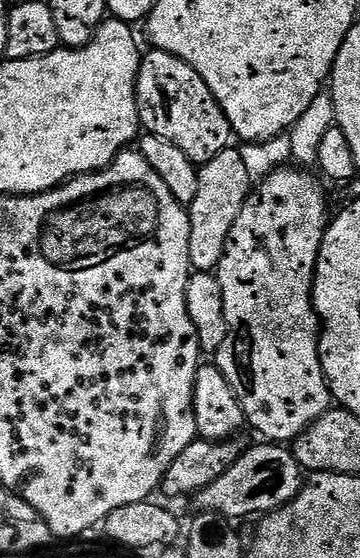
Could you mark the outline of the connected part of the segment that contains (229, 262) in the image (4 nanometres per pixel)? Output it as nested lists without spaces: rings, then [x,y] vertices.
[[[286,166],[284,168],[280,168],[277,172],[272,172],[266,180],[260,181],[259,187],[261,188],[252,193],[249,197],[249,201],[243,206],[243,210],[239,214],[239,218],[235,222],[235,226],[231,228],[231,234],[229,235],[229,241],[227,242],[227,246],[225,247],[225,253],[223,254],[223,258],[221,259],[221,265],[215,269],[215,275],[221,284],[221,289],[223,290],[223,306],[225,307],[225,313],[227,314],[227,322],[229,323],[229,333],[227,334],[227,338],[223,342],[223,346],[219,351],[215,353],[215,363],[218,368],[220,368],[221,373],[227,378],[227,382],[231,382],[231,390],[235,390],[235,394],[239,398],[239,406],[243,406],[243,410],[245,411],[245,419],[247,421],[248,427],[251,429],[254,428],[255,431],[258,432],[258,437],[264,438],[269,442],[292,442],[297,439],[297,437],[309,429],[316,420],[318,420],[324,412],[328,412],[331,405],[334,403],[333,393],[329,390],[329,381],[325,379],[325,371],[323,370],[323,366],[321,365],[321,341],[319,339],[319,317],[317,315],[317,309],[313,306],[313,280],[317,277],[317,259],[319,258],[319,250],[321,249],[321,243],[323,242],[323,238],[325,237],[325,230],[329,226],[329,221],[331,219],[331,211],[329,212],[329,208],[325,205],[325,192],[321,189],[322,181],[318,179],[316,175],[312,176],[312,171],[306,170],[301,166]]]

